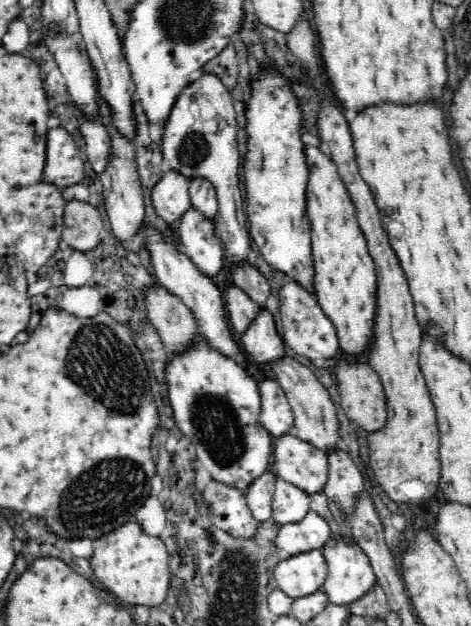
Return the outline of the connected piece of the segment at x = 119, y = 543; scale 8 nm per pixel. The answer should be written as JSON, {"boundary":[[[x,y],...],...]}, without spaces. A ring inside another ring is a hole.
{"boundary":[[[125,523],[113,533],[95,541],[95,553],[91,557],[95,577],[117,599],[131,605],[157,607],[165,601],[169,591],[169,553],[161,539],[151,537],[139,523]]]}

